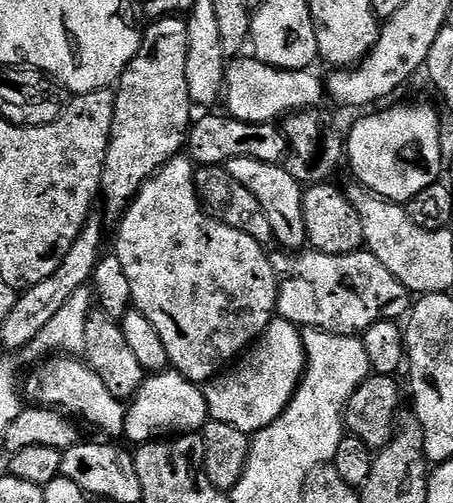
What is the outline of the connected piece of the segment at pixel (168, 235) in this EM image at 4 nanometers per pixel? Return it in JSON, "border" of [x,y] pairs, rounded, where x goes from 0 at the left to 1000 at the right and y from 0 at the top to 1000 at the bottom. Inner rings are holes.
{"border":[[[415,310],[382,312],[351,338],[331,360],[302,384],[298,396],[263,435],[267,447],[258,455],[258,495],[254,509],[272,523],[272,539],[289,563],[294,606],[325,634],[333,634],[333,650],[351,658],[351,674],[360,674],[360,690],[369,690],[375,728],[428,761],[459,761],[490,740],[508,722],[521,720],[561,680],[576,670],[585,654],[607,632],[611,618],[611,541],[603,537],[603,521],[587,489],[572,485],[554,467],[536,459],[519,459],[519,451],[501,451],[490,439],[479,439],[453,421],[444,394],[435,390],[435,348],[430,330]]]}

